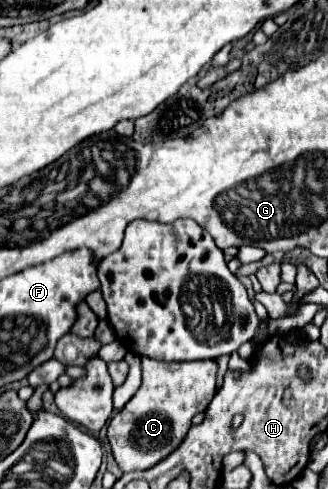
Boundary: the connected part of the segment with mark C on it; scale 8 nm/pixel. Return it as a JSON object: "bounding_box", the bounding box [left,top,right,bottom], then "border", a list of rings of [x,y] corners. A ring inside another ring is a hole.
{"bounding_box":[108,357,216,473],"border":[[[142,357],[140,389],[136,391],[134,399],[130,399],[130,403],[126,403],[126,407],[112,417],[108,425],[108,441],[112,445],[116,463],[124,473],[152,467],[154,463],[162,461],[164,455],[170,455],[178,443],[182,443],[186,431],[192,425],[192,417],[204,411],[216,395],[216,369],[216,361],[166,363]]]}

